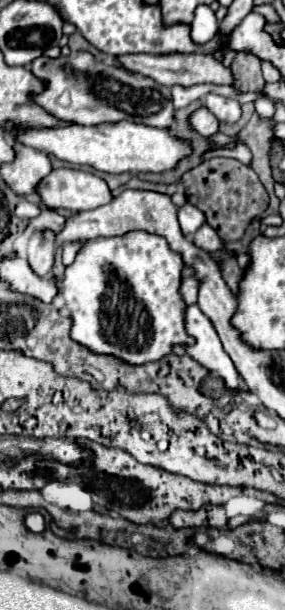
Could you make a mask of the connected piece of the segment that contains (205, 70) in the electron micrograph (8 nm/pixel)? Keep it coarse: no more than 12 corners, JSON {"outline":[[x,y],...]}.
{"outline":[[125,54],[125,70],[163,86],[233,86],[235,76],[203,54]]}

